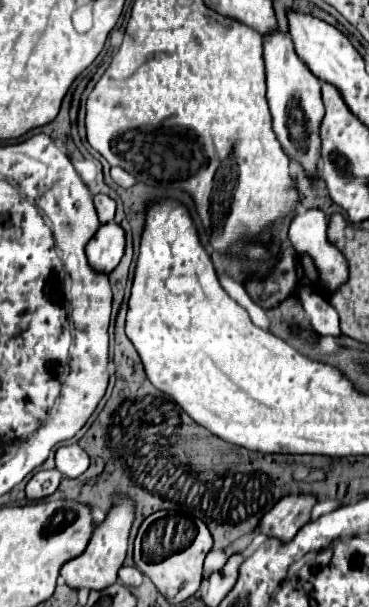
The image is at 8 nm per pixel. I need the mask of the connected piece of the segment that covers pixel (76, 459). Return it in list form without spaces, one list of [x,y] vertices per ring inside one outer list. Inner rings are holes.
[[[78,444],[60,446],[56,450],[56,468],[66,478],[78,478],[88,470],[88,454]]]

